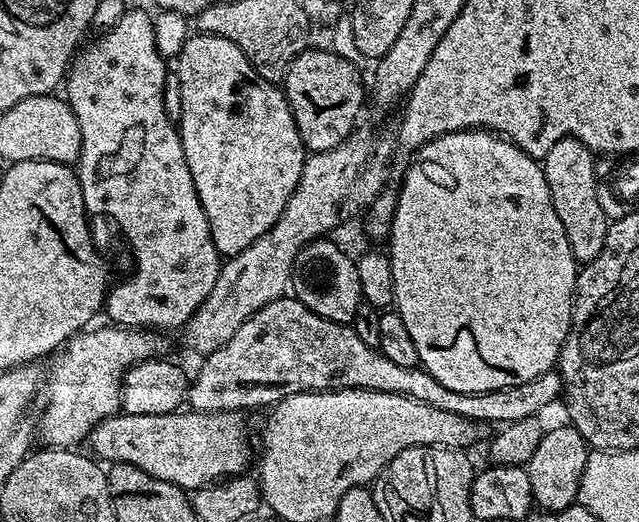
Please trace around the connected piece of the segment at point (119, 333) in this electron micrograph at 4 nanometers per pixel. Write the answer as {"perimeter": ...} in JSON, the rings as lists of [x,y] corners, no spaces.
{"perimeter":[[[92,327],[72,336],[54,357],[55,365],[51,372],[49,368],[45,376],[45,396],[47,392],[48,400],[43,408],[44,445],[71,450],[79,446],[82,440],[84,443],[105,418],[120,411],[123,403],[123,376],[126,372],[134,364],[156,359],[160,355],[160,337],[154,331],[106,327]]]}

